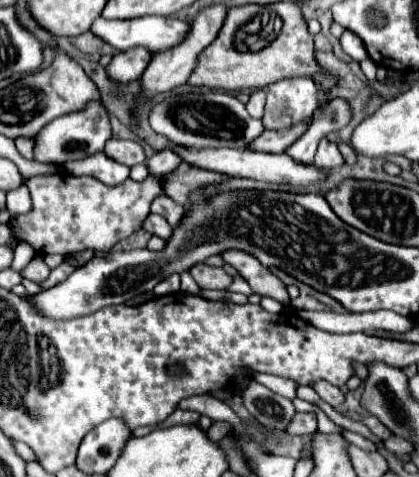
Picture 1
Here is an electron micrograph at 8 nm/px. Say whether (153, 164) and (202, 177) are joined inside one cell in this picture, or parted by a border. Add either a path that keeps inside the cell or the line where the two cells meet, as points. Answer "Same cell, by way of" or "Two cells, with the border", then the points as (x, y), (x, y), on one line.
Two cells, with the border (161, 177), (170, 174), (171, 172), (173, 172), (173, 170), (176, 170), (177, 166), (179, 166), (179, 164), (182, 164), (184, 161)

